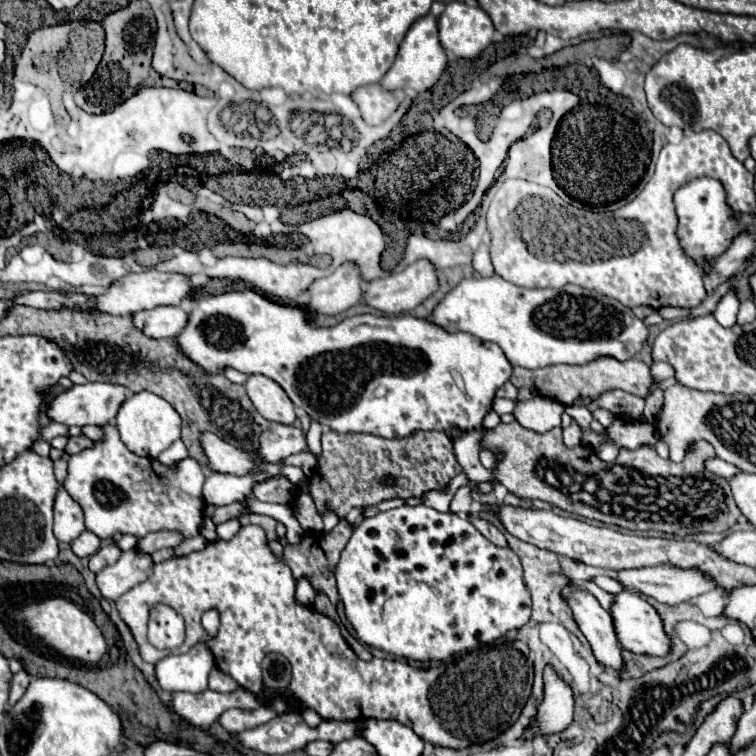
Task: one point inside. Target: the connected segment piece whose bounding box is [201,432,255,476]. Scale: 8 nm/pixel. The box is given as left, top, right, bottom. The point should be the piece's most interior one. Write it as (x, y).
(223, 457)

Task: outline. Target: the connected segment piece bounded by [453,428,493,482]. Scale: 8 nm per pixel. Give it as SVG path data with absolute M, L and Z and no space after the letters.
M477 428L473 432L467 432L459 438L453 440L453 452L455 452L455 458L457 462L461 464L463 468L463 474L469 478L469 480L475 480L475 482L487 482L493 478L491 470L483 468L481 462L479 462L479 442L483 438L483 430Z

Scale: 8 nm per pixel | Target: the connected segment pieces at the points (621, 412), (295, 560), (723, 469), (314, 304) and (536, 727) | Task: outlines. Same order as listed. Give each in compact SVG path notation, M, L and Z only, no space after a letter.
M613 390L613 392L605 392L599 398L595 398L595 402L589 404L587 408L591 412L597 408L605 408L617 418L639 420L643 416L643 398L623 392L623 390Z
M341 518L339 524L331 530L331 532L321 532L321 534L311 534L311 532L305 532L301 536L301 542L299 544L289 544L285 546L283 550L283 560L285 564L291 568L291 574L295 580L301 580L301 578L307 578L313 586L315 592L321 592L325 594L333 604L339 602L339 596L337 596L337 588L335 588L335 576L333 576L333 568L337 566L337 560L339 560L339 554L341 554L341 548L345 548L349 536L353 534L353 526Z
M709 458L705 462L705 468L717 476L723 476L723 478L729 478L729 476L735 476L739 472L739 468L733 468L733 464L725 464L721 458Z
M345 262L331 276L313 282L313 286L309 288L311 302L307 304L307 308L327 316L345 312L347 308L363 300L365 284L367 282L363 280L357 264Z
M553 666L543 670L543 698L537 706L535 718L523 730L521 738L531 740L537 736L551 736L563 732L573 722L573 690L555 672Z

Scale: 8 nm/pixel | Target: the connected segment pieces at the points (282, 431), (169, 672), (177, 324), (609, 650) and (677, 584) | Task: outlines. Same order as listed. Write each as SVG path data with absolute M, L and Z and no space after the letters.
M275 424L271 430L265 430L259 440L259 452L269 464L307 450L305 434L299 428L285 424Z
M197 642L185 654L167 656L157 662L155 672L161 688L171 692L203 692L207 676L215 666L213 652L205 642Z
M157 306L133 314L133 322L149 338L173 338L187 326L189 314L177 306Z
M579 586L565 588L565 598L569 600L573 616L581 632L589 640L597 662L617 670L619 674L625 672L621 646L617 642L613 618L609 616L609 612L601 608L595 596L591 596L585 588Z
M673 564L621 570L619 580L627 586L639 588L641 594L653 596L663 604L685 602L691 596L719 588L719 584L707 572L699 568L677 568Z

